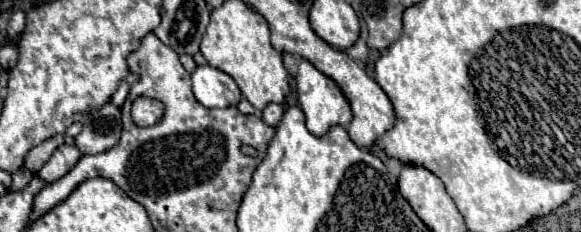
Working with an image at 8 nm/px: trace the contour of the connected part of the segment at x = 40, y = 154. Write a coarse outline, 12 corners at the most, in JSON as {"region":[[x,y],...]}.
{"region":[[55,135],[27,153],[25,167],[37,173],[63,145],[63,135]]}

